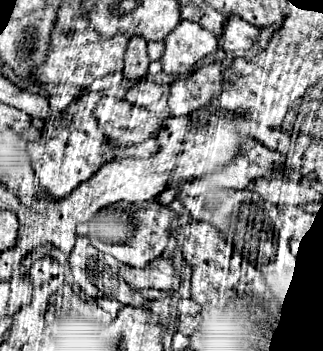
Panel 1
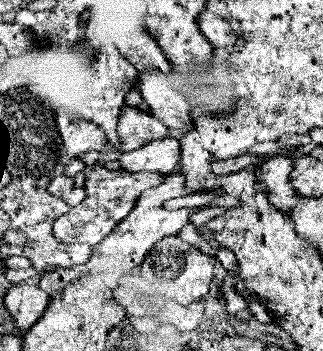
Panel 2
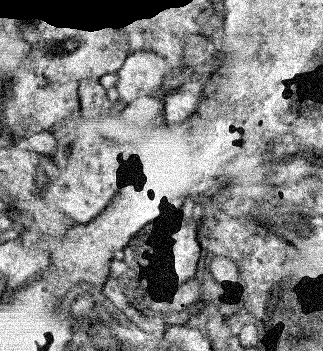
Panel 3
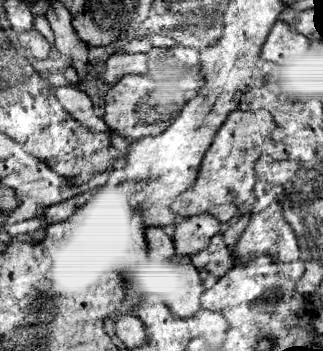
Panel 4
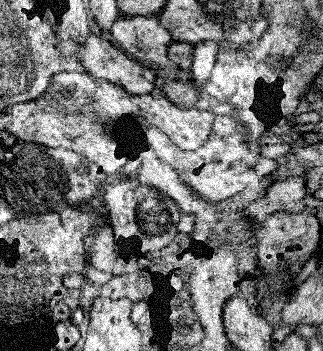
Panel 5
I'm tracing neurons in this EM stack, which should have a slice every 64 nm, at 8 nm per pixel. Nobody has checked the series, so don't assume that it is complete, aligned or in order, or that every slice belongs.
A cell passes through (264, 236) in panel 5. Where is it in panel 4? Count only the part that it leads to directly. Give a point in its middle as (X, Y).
(283, 45)

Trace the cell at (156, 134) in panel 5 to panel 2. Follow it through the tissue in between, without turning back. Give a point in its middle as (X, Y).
(112, 192)

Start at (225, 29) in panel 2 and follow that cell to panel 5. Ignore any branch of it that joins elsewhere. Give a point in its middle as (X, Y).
(101, 7)

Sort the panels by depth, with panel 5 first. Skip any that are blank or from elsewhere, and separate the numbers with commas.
5, 1, 3, 4, 2

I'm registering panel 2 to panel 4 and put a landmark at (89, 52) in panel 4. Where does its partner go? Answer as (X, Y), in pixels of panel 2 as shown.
(219, 336)

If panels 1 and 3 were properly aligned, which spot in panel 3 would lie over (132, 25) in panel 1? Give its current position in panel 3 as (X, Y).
(78, 63)

